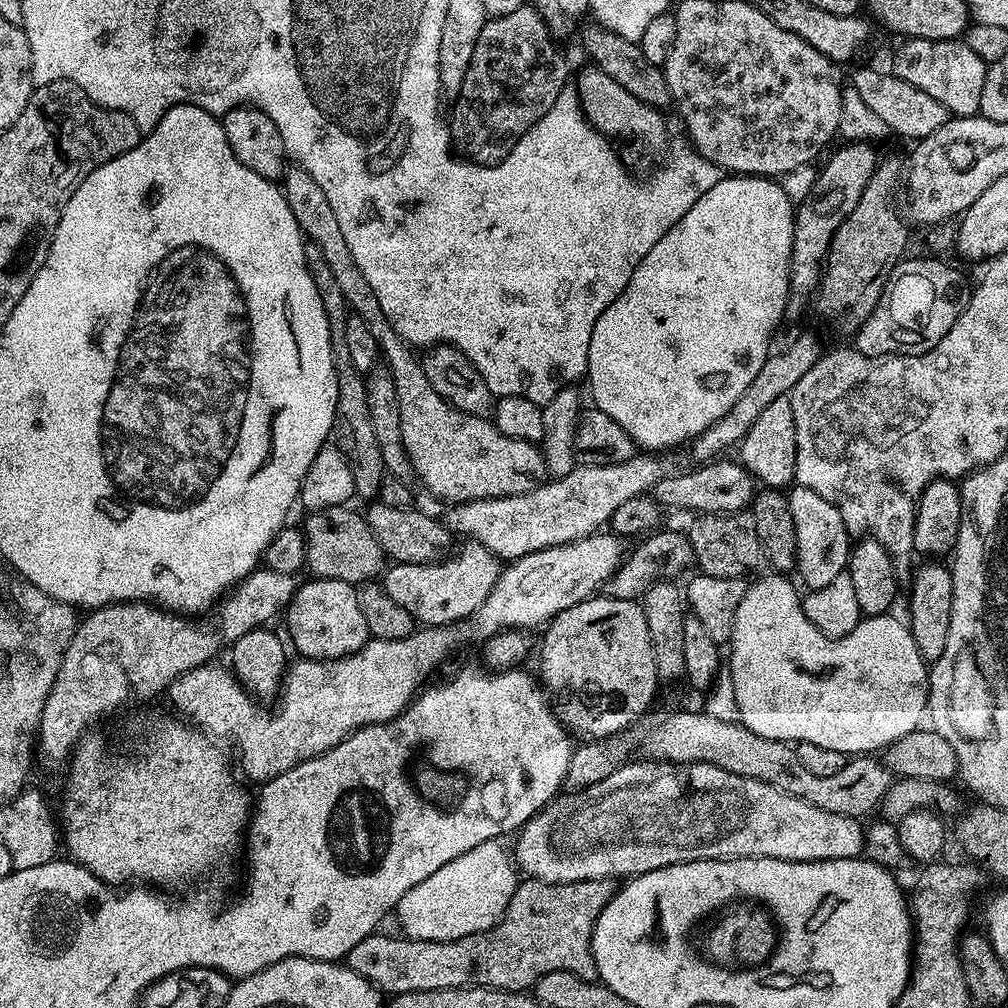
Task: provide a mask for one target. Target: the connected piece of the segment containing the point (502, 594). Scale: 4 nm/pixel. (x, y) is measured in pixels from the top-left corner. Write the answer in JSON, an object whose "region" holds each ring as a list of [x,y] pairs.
{"region":[[[601,530],[595,536],[587,536],[553,548],[543,548],[511,561],[501,571],[498,582],[494,582],[494,590],[490,590],[490,598],[486,598],[486,602],[482,602],[482,606],[467,621],[469,634],[477,642],[483,642],[505,630],[533,630],[532,628],[538,627],[539,624],[547,625],[558,614],[562,614],[562,610],[570,610],[570,606],[580,604],[603,589],[604,583],[611,578],[614,570],[618,570],[621,560],[626,555],[626,548],[620,544],[623,544],[621,537],[611,531]]]}

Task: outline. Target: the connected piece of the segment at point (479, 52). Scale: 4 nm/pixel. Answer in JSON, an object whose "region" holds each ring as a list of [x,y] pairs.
{"region":[[[528,2],[510,14],[489,18],[482,26],[450,119],[452,146],[463,159],[474,164],[502,164],[521,138],[558,103],[569,80],[568,60],[555,43],[559,44],[542,14]]]}

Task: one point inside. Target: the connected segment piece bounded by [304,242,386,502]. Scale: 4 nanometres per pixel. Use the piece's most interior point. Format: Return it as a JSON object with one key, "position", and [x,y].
{"position":[353,432]}

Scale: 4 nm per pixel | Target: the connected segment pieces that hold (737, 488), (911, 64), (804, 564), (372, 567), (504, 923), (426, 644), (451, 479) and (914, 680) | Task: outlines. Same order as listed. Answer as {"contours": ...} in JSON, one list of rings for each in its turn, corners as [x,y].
{"contours":[[[[717,458],[711,462],[692,466],[689,472],[663,476],[651,490],[651,495],[665,509],[685,508],[691,514],[727,514],[742,512],[751,505],[754,495],[754,477],[735,459]]],[[[917,36],[905,39],[904,44],[896,52],[896,57],[892,60],[891,75],[902,78],[902,82],[910,82],[918,90],[926,90],[930,98],[938,98],[942,106],[952,116],[975,116],[980,111],[980,101],[982,99],[982,86],[986,80],[988,65],[970,46],[964,44],[963,39],[954,40],[931,40],[930,38],[918,38]]],[[[793,487],[787,493],[790,512],[793,514],[793,524],[797,530],[797,552],[795,571],[800,571],[799,583],[805,584],[805,589],[826,586],[838,574],[842,574],[848,567],[848,553],[850,551],[850,537],[846,526],[842,522],[842,514],[826,502],[826,498],[814,494],[809,488]]],[[[352,506],[327,508],[307,518],[309,520],[302,524],[304,562],[313,577],[359,586],[375,581],[385,571],[386,557],[378,538],[374,538],[367,519],[361,513],[359,516]]],[[[524,878],[517,883],[502,918],[490,930],[450,942],[373,934],[362,938],[348,952],[346,963],[384,994],[473,986],[523,992],[546,974],[555,972],[569,972],[583,980],[595,981],[592,931],[598,914],[602,914],[617,887],[616,880],[551,884]]],[[[424,626],[419,630],[412,633],[411,636],[405,638],[405,640],[378,640],[375,638],[369,639],[367,644],[363,644],[360,647],[359,652],[350,654],[349,656],[343,656],[337,660],[310,660],[307,658],[297,659],[295,662],[289,663],[287,665],[286,671],[284,673],[284,682],[278,693],[278,701],[280,700],[280,705],[277,706],[276,712],[272,712],[268,716],[268,712],[261,706],[253,697],[248,693],[248,691],[243,688],[236,679],[235,675],[227,667],[219,668],[219,663],[209,662],[201,666],[201,668],[195,668],[190,670],[186,674],[182,674],[177,678],[173,684],[169,684],[166,689],[166,696],[172,699],[172,704],[177,708],[179,715],[183,717],[185,721],[191,722],[193,725],[199,726],[203,731],[207,732],[209,737],[221,738],[220,736],[225,736],[228,740],[233,740],[236,743],[236,748],[240,751],[240,768],[239,771],[249,776],[252,780],[257,780],[257,782],[263,782],[266,780],[273,780],[278,774],[282,774],[286,770],[290,770],[294,766],[298,766],[302,762],[306,762],[310,758],[315,756],[321,756],[326,750],[330,750],[334,746],[338,746],[338,742],[342,742],[348,737],[351,732],[358,731],[359,728],[364,728],[367,724],[384,724],[387,720],[396,719],[396,715],[399,712],[404,711],[409,704],[412,703],[414,697],[425,687],[428,675],[443,662],[448,656],[448,651],[455,646],[460,640],[461,629],[456,626]]],[[[388,330],[385,333],[385,336],[379,337],[380,350],[394,378],[394,390],[398,390],[398,414],[402,426],[402,442],[408,460],[412,464],[415,479],[420,479],[428,487],[430,495],[437,496],[440,500],[448,500],[449,505],[464,504],[468,500],[489,500],[514,494],[526,494],[534,490],[537,484],[545,483],[548,467],[544,461],[543,451],[537,445],[502,434],[496,429],[491,419],[471,416],[450,406],[450,402],[443,400],[438,390],[430,386],[424,373],[424,365],[418,356],[415,356],[417,353],[395,332]]],[[[771,575],[748,584],[746,594],[742,594],[742,602],[738,602],[738,614],[734,614],[734,630],[730,641],[732,653],[729,656],[727,653],[726,668],[732,673],[739,723],[743,724],[745,728],[749,728],[754,734],[762,734],[762,738],[774,738],[796,744],[814,742],[814,746],[826,746],[830,750],[838,750],[845,754],[876,754],[889,748],[894,742],[898,742],[898,738],[906,738],[906,734],[917,731],[923,725],[920,724],[923,720],[925,723],[928,711],[928,674],[930,668],[922,658],[922,654],[918,654],[918,646],[912,637],[912,629],[908,627],[907,623],[901,617],[899,620],[896,614],[870,616],[861,619],[860,624],[854,626],[854,630],[850,634],[835,638],[827,636],[822,634],[822,630],[818,630],[818,626],[814,626],[814,622],[810,622],[810,618],[806,618],[801,593],[796,593],[797,585],[795,583],[792,585],[787,580],[787,575]]]]}

